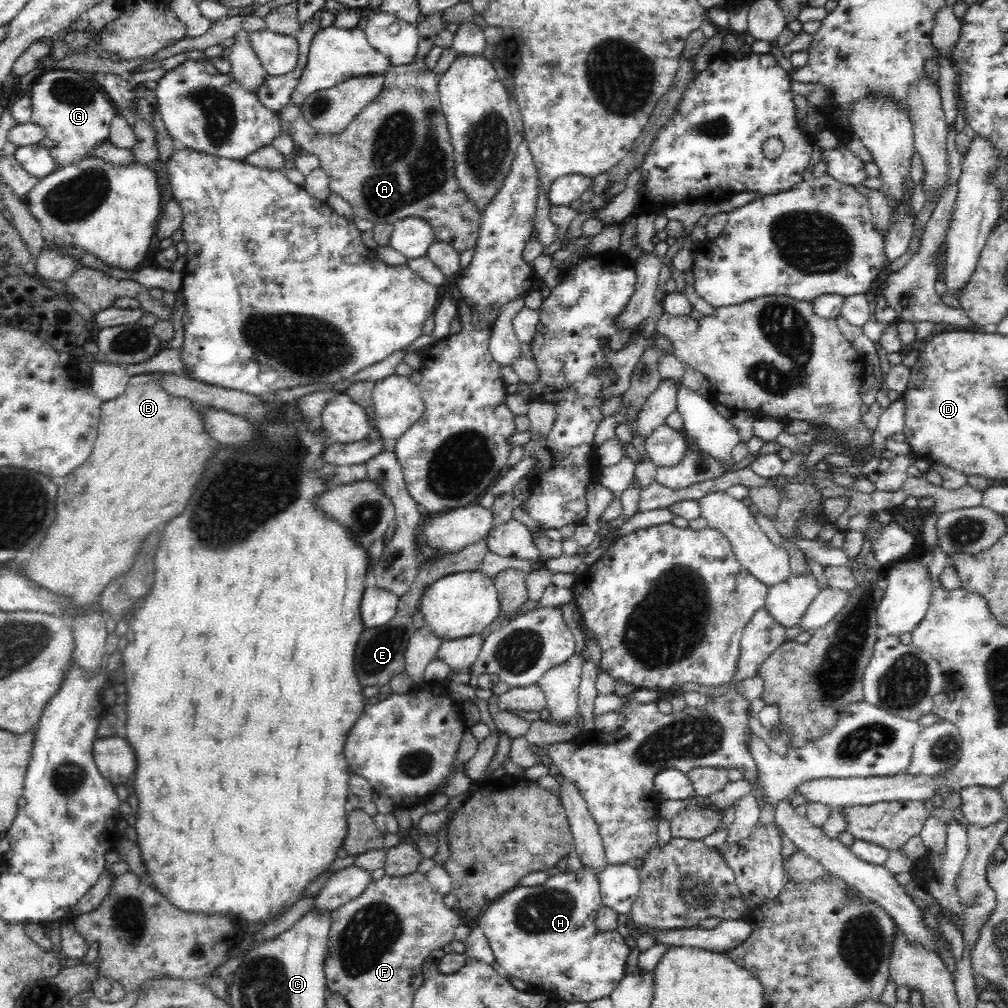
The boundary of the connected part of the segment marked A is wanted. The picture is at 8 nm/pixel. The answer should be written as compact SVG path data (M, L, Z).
M440 14L426 15L417 24L419 43L414 60L405 65L394 66L387 70L383 78L383 88L352 120L340 135L319 136L303 118L302 110L294 104L280 110L281 132L289 134L300 151L320 157L320 169L326 172L332 194L346 201L354 209L355 217L370 222L394 224L402 218L417 217L432 225L435 240L448 242L456 252L474 247L479 235L480 220L483 216L466 191L456 186L452 164L455 152L447 129L447 119L439 103L439 78L426 65L426 56L435 46L440 31L445 29Z

